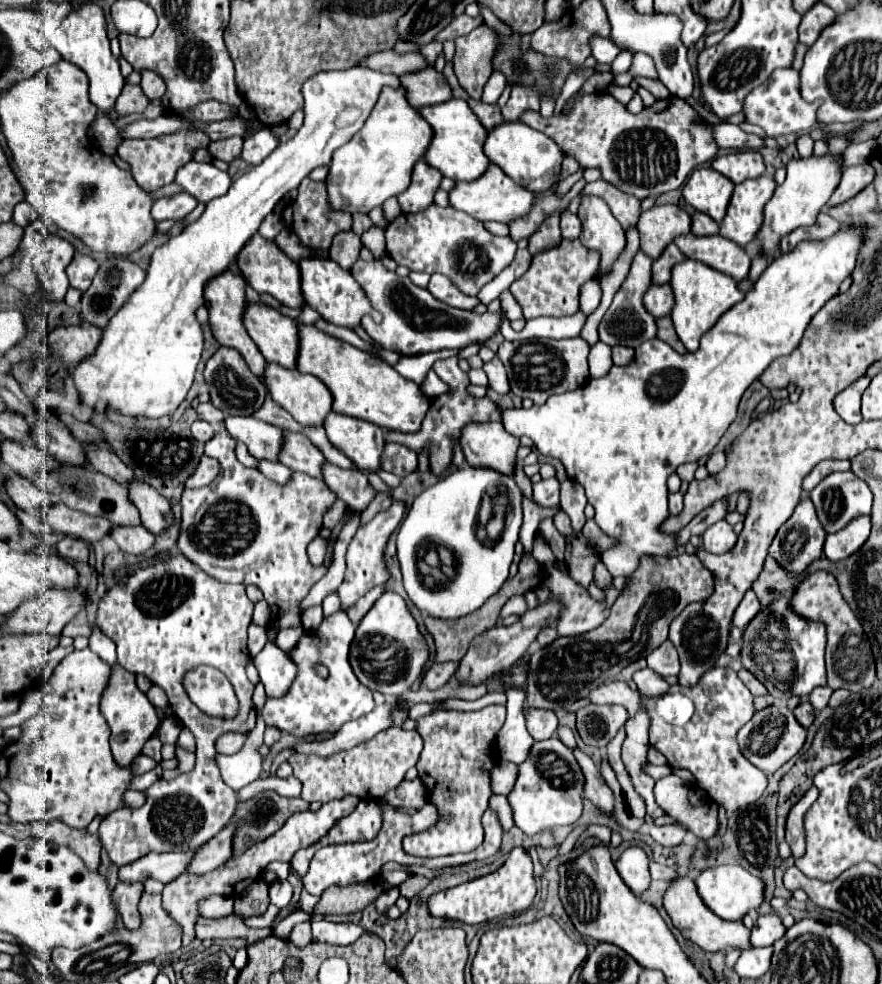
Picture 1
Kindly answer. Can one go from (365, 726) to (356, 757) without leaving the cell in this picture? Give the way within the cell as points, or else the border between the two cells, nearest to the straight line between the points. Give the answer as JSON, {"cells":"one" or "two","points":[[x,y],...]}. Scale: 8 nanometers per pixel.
{"cells":"two","points":[[296,753],[332,756],[337,752],[350,750],[359,744],[368,742],[377,734],[394,727]]}

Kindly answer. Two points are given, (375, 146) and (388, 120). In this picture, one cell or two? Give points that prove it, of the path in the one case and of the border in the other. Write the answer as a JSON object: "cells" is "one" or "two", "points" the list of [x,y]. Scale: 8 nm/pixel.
{"cells":"one","points":[[377,133]]}

